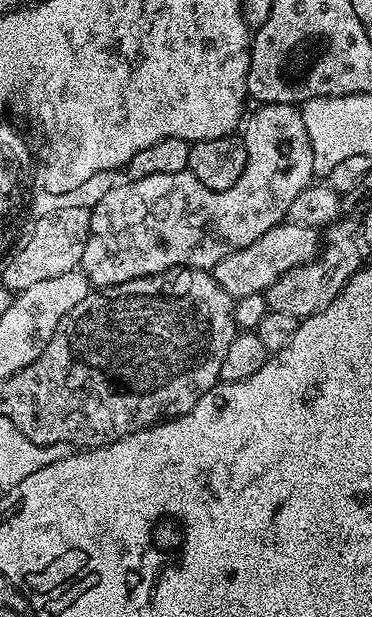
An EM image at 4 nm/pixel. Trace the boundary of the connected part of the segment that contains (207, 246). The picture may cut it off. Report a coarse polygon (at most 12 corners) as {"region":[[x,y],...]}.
{"region":[[290,102],[247,115],[222,192],[187,170],[91,209],[93,287],[208,270],[285,221],[313,181]]}

